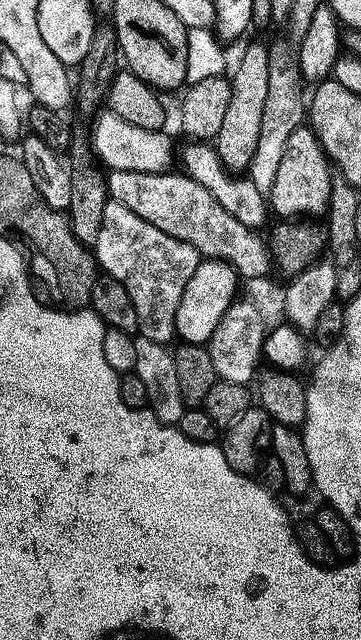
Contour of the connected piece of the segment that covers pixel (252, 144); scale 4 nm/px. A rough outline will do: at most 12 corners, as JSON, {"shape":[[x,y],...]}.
{"shape":[[269,46],[247,47],[214,141],[244,173],[262,146]]}

